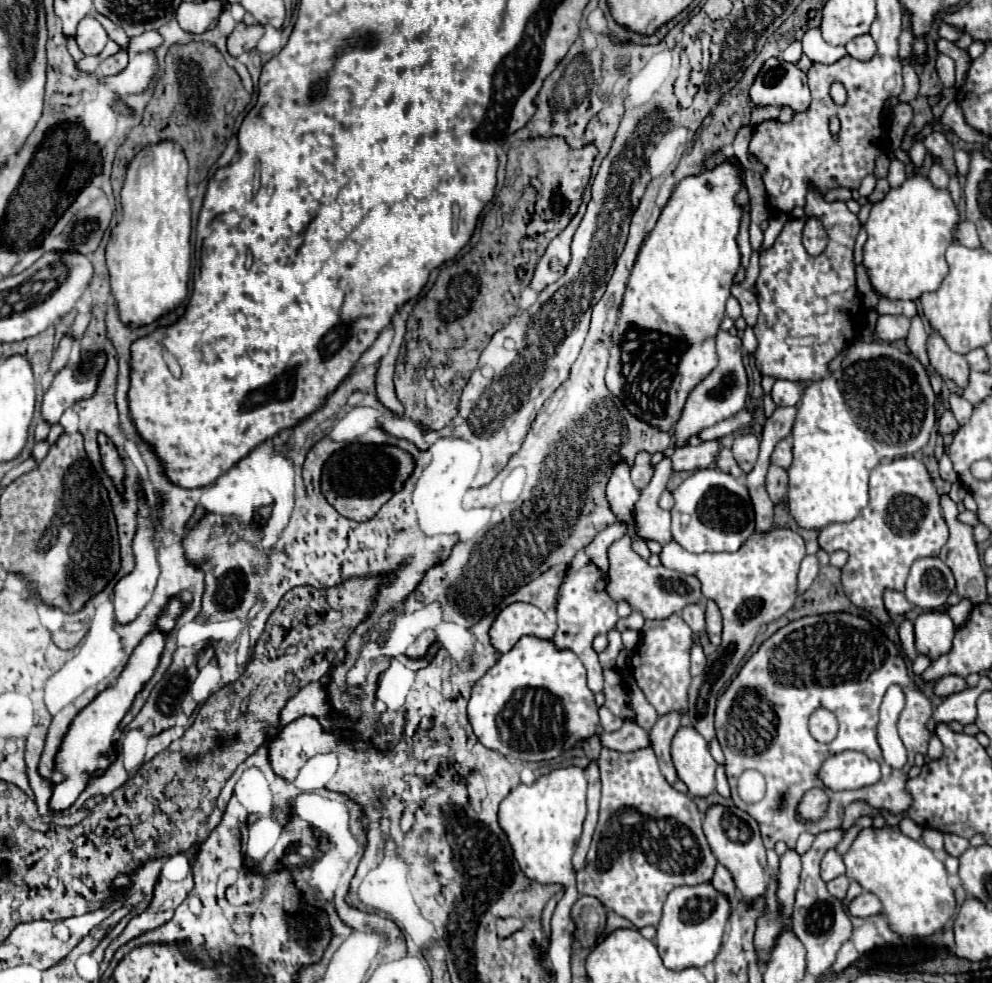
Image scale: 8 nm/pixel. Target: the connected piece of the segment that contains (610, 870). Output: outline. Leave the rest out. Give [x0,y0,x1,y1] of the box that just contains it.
[577,747,717,929]

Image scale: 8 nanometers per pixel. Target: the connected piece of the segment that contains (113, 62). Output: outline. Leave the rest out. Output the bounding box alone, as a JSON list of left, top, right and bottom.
[99,51,127,77]

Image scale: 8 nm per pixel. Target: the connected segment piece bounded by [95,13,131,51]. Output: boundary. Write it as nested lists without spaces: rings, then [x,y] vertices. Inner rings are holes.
[[[95,13],[95,17],[103,23],[103,27],[105,27],[105,31],[107,31],[107,35],[109,35],[109,39],[111,41],[115,41],[121,49],[129,49],[129,43],[131,43],[131,37],[119,27],[119,25],[115,25],[115,23],[111,23],[107,17],[103,17],[103,15],[99,15],[99,13]]]

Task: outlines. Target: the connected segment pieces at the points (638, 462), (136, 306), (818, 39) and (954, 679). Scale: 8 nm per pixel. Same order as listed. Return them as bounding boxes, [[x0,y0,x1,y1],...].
[[631,451,655,489],[107,143,191,329],[803,29,847,65],[935,675,967,697]]

